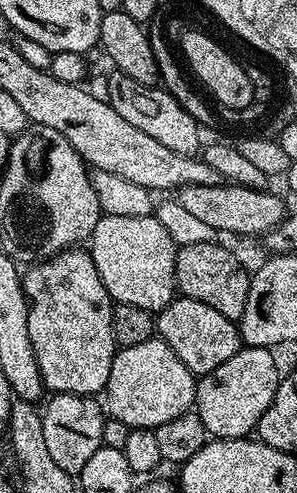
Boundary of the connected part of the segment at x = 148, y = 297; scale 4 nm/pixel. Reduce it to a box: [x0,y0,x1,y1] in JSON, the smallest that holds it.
[89,214,177,312]

